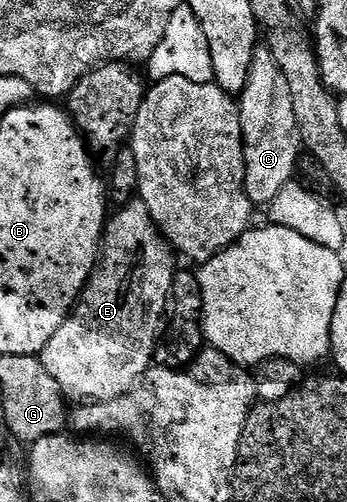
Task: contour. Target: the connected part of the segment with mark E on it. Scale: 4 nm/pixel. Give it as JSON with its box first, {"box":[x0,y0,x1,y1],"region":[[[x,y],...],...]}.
{"box":[38,199,177,402],"region":[[[132,199],[118,211],[105,225],[99,258],[87,287],[76,300],[70,316],[57,330],[57,334],[49,338],[38,355],[45,370],[49,370],[57,386],[61,386],[63,395],[75,402],[121,398],[130,388],[135,387],[148,368],[152,367],[157,341],[161,336],[161,325],[169,308],[171,287],[177,271],[176,253],[159,233],[159,228],[142,200]]]}

